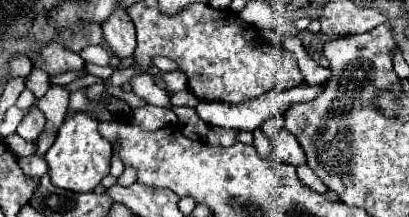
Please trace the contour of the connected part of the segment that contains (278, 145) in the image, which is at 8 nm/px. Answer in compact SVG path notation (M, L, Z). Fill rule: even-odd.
M285 130L279 132L279 136L273 140L273 148L275 148L275 158L277 162L283 164L291 164L291 166L301 166L305 164L305 154L303 148L299 146L297 138Z

